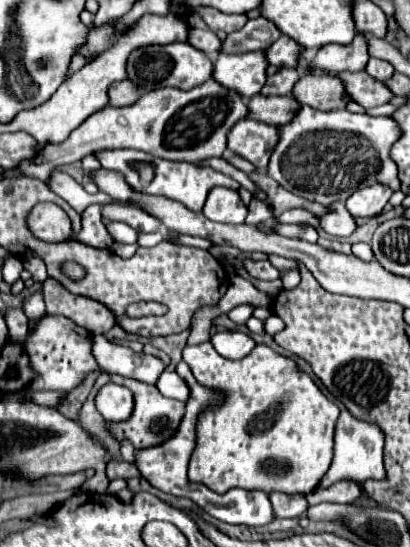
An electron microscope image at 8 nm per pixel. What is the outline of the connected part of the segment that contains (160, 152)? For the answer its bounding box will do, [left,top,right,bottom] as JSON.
[18,79,250,181]

